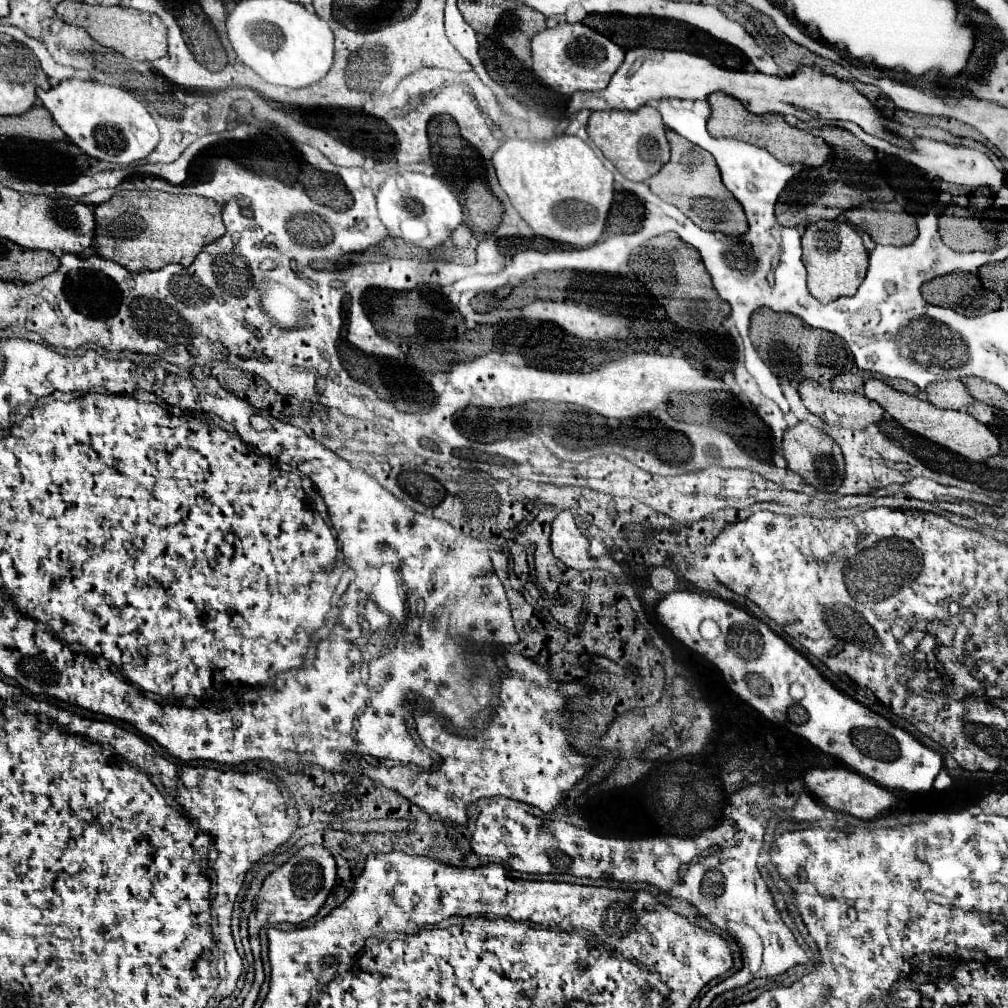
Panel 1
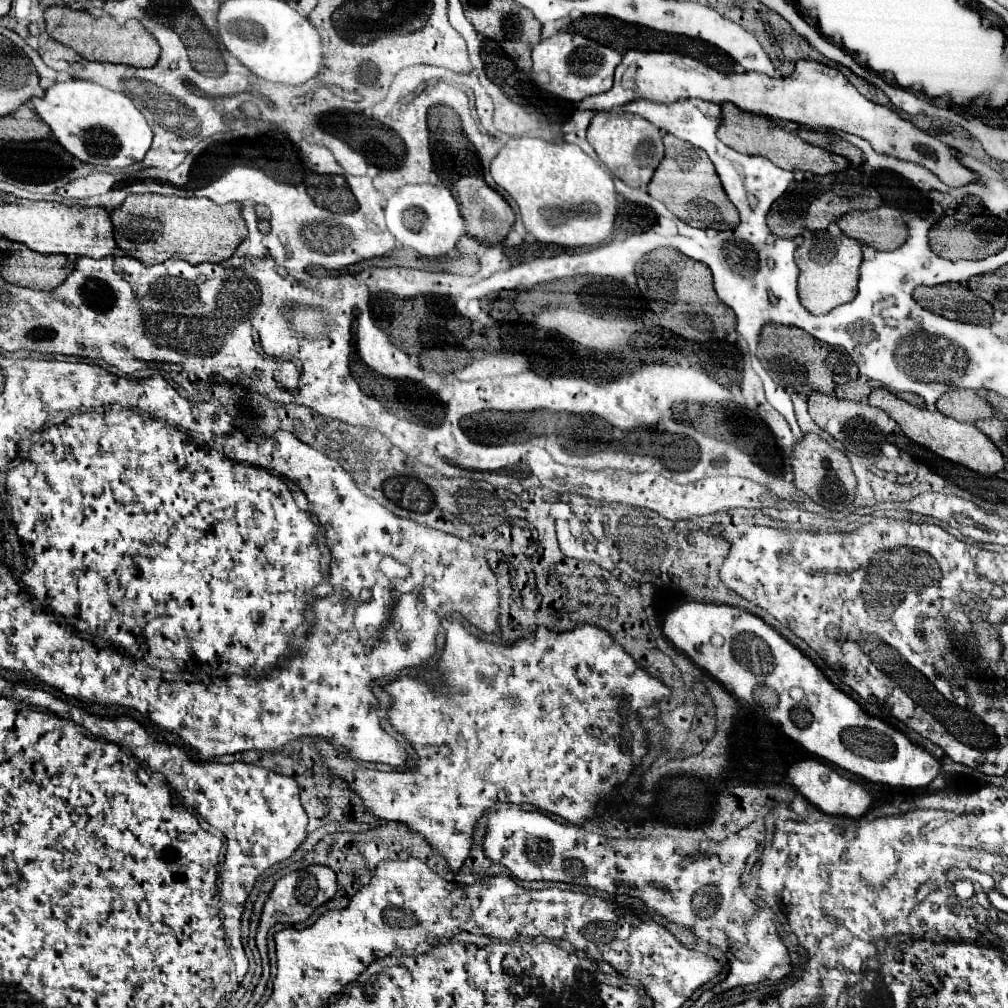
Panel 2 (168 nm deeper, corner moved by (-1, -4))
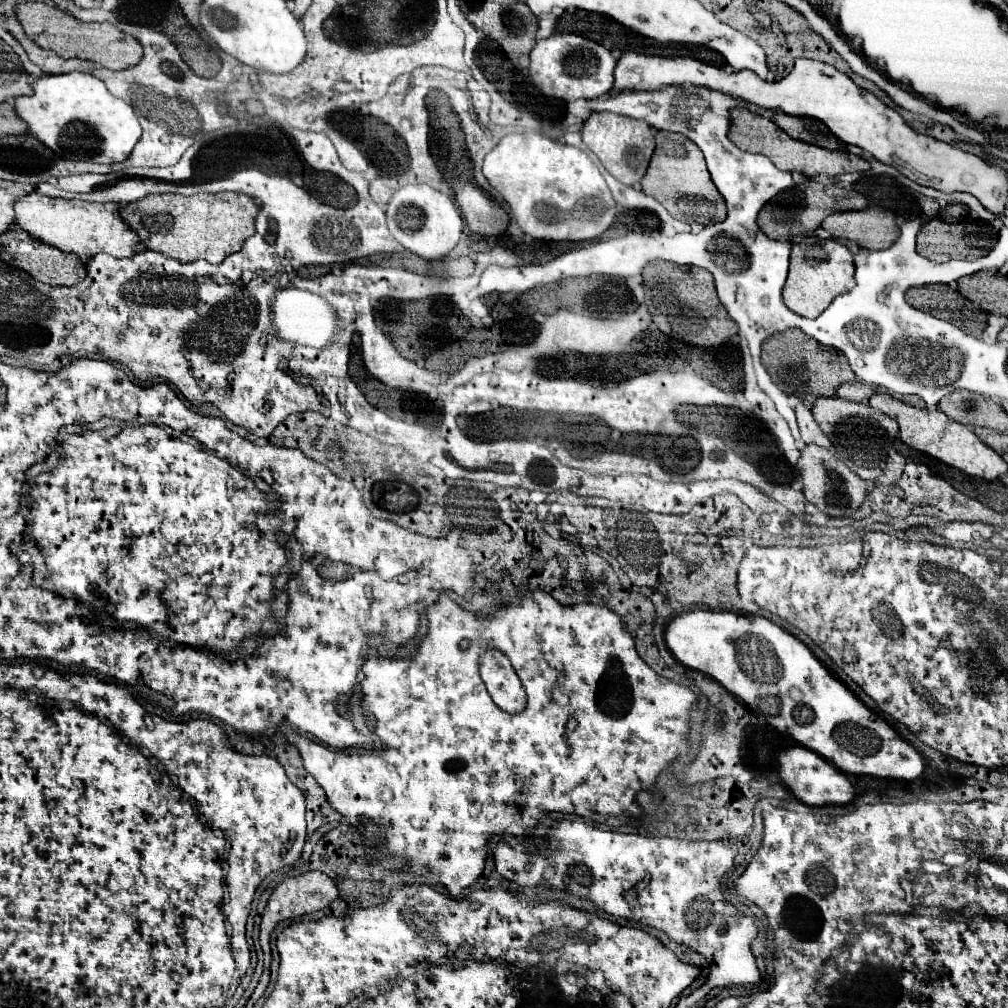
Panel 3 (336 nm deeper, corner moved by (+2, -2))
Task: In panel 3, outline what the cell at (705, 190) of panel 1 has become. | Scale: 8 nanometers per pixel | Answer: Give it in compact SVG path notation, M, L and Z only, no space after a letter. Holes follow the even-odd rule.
M659 131L655 139L657 149L651 157L645 177L641 179L643 193L657 199L675 219L683 223L699 223L699 225L721 223L727 215L727 205L723 201L723 195L717 193L717 187L711 181L701 149L691 139L679 133Z

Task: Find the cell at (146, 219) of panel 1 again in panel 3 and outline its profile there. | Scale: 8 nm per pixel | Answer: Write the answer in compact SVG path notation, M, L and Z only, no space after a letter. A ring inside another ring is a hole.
M159 193L147 195L121 209L123 221L139 235L145 249L153 249L181 263L193 263L197 259L221 263L231 253L237 253L243 241L255 233L257 213L257 203L251 197L237 193L199 193L193 197Z

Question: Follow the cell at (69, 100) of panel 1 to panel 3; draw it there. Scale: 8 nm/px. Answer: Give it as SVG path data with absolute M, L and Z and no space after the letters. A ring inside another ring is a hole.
M89 73L43 75L33 83L31 97L17 97L15 111L29 125L41 143L51 147L59 157L73 161L117 163L125 161L135 143L141 139L139 119L129 103L113 97L105 83Z

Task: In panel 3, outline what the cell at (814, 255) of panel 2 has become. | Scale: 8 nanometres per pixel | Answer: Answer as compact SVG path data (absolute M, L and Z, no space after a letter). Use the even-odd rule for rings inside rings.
M803 237L801 243L793 245L789 277L783 287L785 305L803 317L821 315L835 297L849 293L855 285L853 279L853 253L845 247L845 243L837 239L819 239L819 237Z

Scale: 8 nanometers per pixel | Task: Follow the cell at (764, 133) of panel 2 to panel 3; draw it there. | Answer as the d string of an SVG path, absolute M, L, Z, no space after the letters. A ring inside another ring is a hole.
M733 107L729 111L729 115L731 115L729 139L743 151L767 155L773 161L773 165L777 165L781 171L789 171L789 173L797 171L797 173L807 175L807 177L815 177L815 175L835 177L835 175L841 175L841 173L867 171L869 169L869 163L863 161L857 155L851 155L851 153L845 153L845 151L827 151L827 149L821 149L817 145L809 145L809 143L803 143L803 141L789 137L773 121L759 117L759 115L753 115L747 107Z

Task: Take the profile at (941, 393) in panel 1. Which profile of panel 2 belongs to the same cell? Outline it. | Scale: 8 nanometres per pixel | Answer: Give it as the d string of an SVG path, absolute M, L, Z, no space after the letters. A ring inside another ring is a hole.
M966 389L946 391L938 399L936 409L940 413L954 417L958 421L964 421L964 423L974 423L978 419L994 417L994 409L988 405L988 401L984 401L984 397L980 397L978 393L966 391Z

